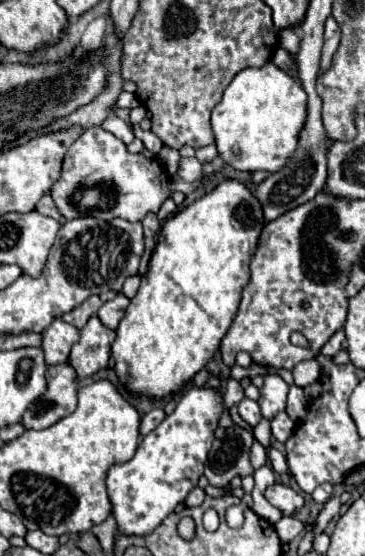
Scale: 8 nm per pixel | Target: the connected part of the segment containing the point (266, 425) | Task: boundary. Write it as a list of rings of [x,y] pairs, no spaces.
[[[262,418],[260,422],[258,422],[258,426],[254,428],[254,436],[256,436],[256,440],[264,446],[264,448],[268,448],[270,446],[270,422],[266,420],[266,418]]]

